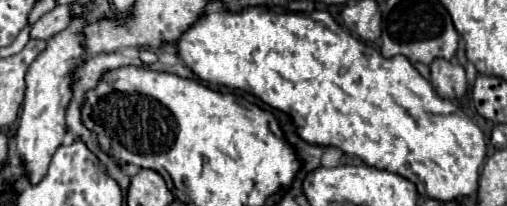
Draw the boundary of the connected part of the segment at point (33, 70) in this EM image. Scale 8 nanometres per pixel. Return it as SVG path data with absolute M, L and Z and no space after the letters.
M76 18L70 22L66 30L52 36L48 40L46 50L32 62L26 74L26 96L24 96L24 106L16 132L16 146L18 146L18 158L20 162L24 162L24 170L28 170L28 178L32 178L32 184L44 178L48 170L48 162L52 160L52 154L62 146L62 138L66 134L64 112L72 96L70 72L78 64L78 58L86 52L82 46L84 24L86 20Z

